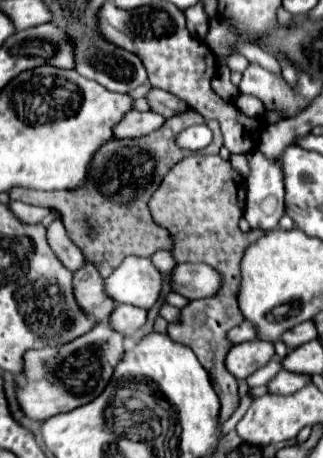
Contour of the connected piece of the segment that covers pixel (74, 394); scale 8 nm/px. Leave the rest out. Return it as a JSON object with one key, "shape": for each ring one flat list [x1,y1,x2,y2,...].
{"shape":[[104,319,96,323,86,335,74,339,68,345,28,351,24,355,24,377,28,383,26,387,18,389,18,401,22,405,22,411,30,419,46,421,58,413,72,411,96,399,108,385,114,367,124,355,124,339,126,335,112,329,110,321]]}

